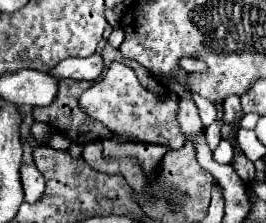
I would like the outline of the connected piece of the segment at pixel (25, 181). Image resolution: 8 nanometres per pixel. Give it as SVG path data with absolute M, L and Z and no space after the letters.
M21 166L21 184L23 184L23 192L25 192L25 202L35 202L39 200L39 196L43 194L45 182L41 172L35 166Z

